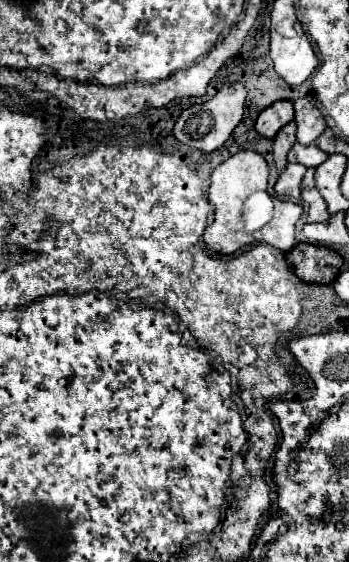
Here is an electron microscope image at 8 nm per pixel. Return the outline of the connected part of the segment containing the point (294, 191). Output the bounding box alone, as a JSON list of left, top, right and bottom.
[275,164,307,200]

